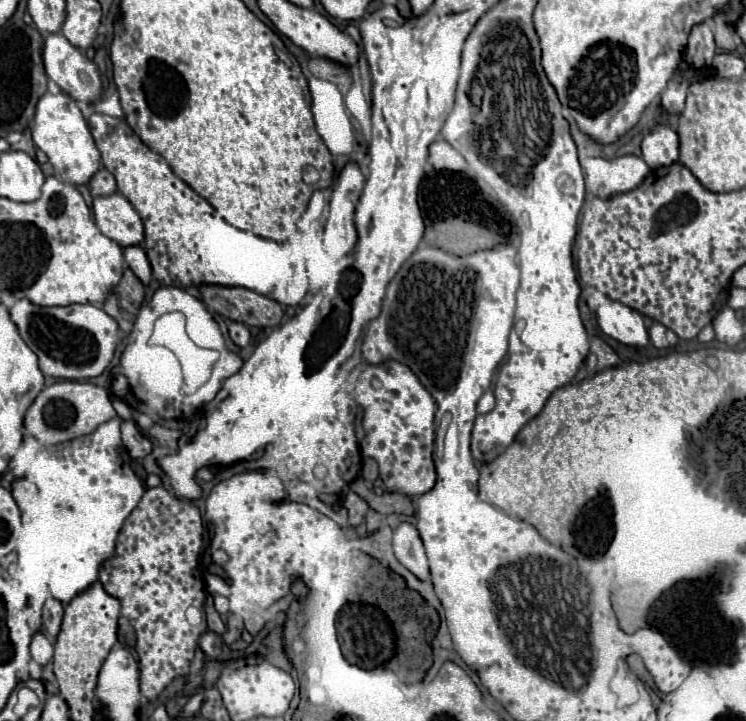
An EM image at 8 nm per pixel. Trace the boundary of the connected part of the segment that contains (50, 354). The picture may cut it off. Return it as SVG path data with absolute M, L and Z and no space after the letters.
M18 300L10 308L10 318L16 324L22 340L28 344L28 348L38 356L40 370L46 376L62 378L62 380L84 380L100 376L108 364L112 362L116 344L118 344L118 324L114 318L110 318L102 308L94 308L92 304L72 304L72 306L36 306L30 300Z

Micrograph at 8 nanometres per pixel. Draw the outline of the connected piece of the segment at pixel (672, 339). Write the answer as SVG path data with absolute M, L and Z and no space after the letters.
M654 322L648 332L650 332L650 340L656 348L668 348L668 346L674 346L678 342L678 336L658 322Z

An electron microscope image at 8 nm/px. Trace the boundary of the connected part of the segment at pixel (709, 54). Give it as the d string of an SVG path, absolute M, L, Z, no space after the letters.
M704 22L694 26L688 36L686 64L692 68L712 66L714 56L716 56L716 44L714 44L714 34L710 30L710 24Z

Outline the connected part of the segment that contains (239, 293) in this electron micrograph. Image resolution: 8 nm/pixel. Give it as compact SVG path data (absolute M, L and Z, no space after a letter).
M202 284L198 290L200 300L206 304L206 308L234 322L244 322L246 326L274 328L280 324L280 318L284 314L276 300L256 294L248 288Z

